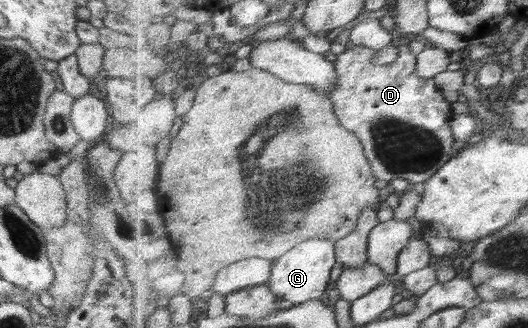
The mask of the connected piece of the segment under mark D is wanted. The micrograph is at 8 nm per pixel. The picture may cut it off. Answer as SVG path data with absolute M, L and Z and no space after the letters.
M409 44L401 45L399 51L399 60L387 66L373 64L377 50L363 45L354 45L341 53L335 61L339 84L330 97L343 126L357 133L365 145L375 176L389 182L395 178L406 178L412 188L419 188L454 158L453 150L458 138L449 124L453 120L453 103L445 100L445 94L435 78L421 78L417 74L417 54L411 52Z

